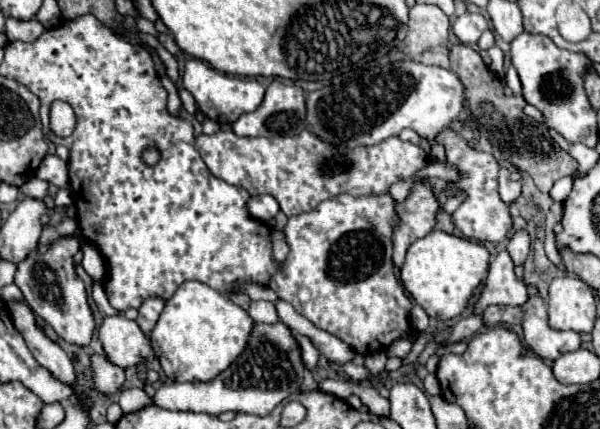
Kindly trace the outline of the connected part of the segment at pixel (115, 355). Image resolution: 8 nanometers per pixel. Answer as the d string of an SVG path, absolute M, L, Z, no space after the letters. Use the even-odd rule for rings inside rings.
M124 314L104 318L100 326L100 340L106 356L120 368L136 368L142 362L156 358L148 336Z

